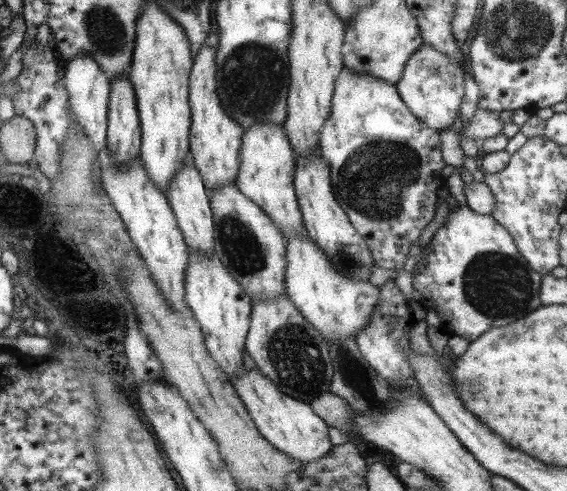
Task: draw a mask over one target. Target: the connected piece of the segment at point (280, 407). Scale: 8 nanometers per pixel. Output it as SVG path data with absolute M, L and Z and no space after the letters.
M243 365L241 373L232 379L232 385L264 439L292 460L308 464L320 460L332 449L332 442L328 438L329 425L314 413L310 404L284 395L256 368L245 370Z

